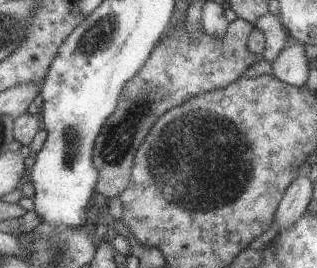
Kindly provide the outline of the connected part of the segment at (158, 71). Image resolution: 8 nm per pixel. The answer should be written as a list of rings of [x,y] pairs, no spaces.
[[[184,18],[170,30],[143,71],[130,81],[131,84],[127,84],[118,111],[111,116],[103,128],[102,136],[99,136],[94,159],[101,174],[99,193],[110,198],[121,198],[130,188],[134,180],[138,153],[165,114],[192,100],[191,96],[197,98],[204,93],[229,88],[252,65],[263,58],[248,49],[252,29],[251,24],[237,19],[228,24],[223,37],[215,37],[202,30],[199,38],[194,41],[189,34],[189,24]]]

